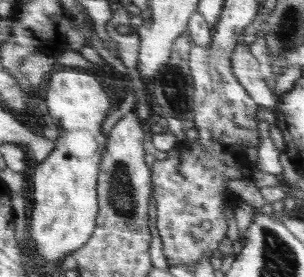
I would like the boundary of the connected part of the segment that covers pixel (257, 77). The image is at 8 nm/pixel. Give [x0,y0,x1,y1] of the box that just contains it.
[232,42,280,111]

